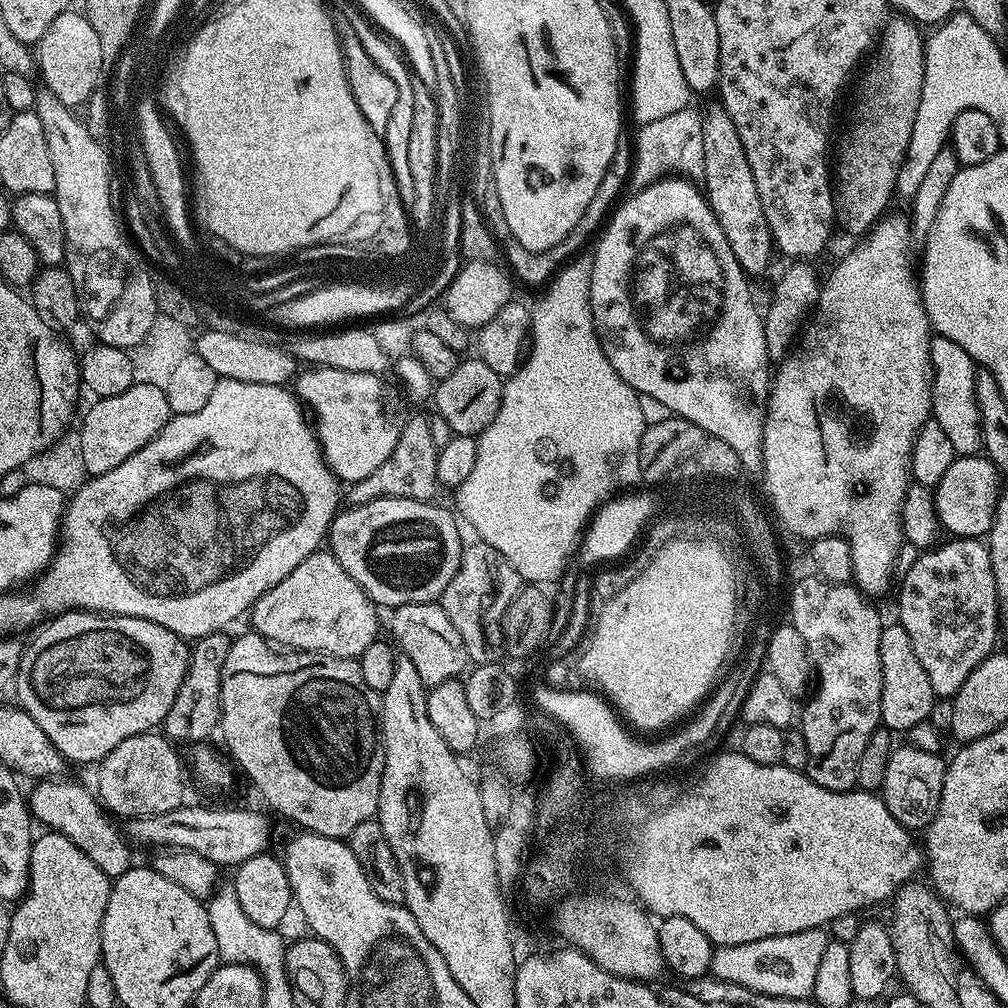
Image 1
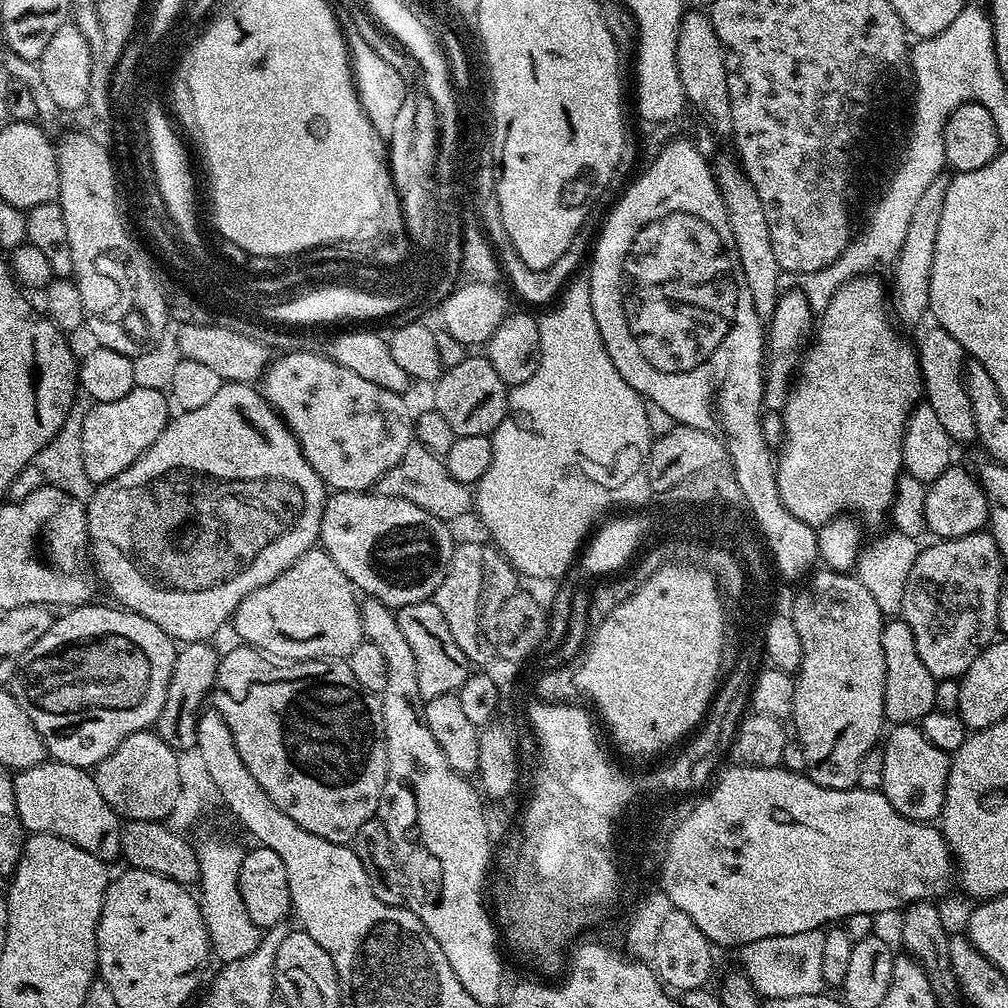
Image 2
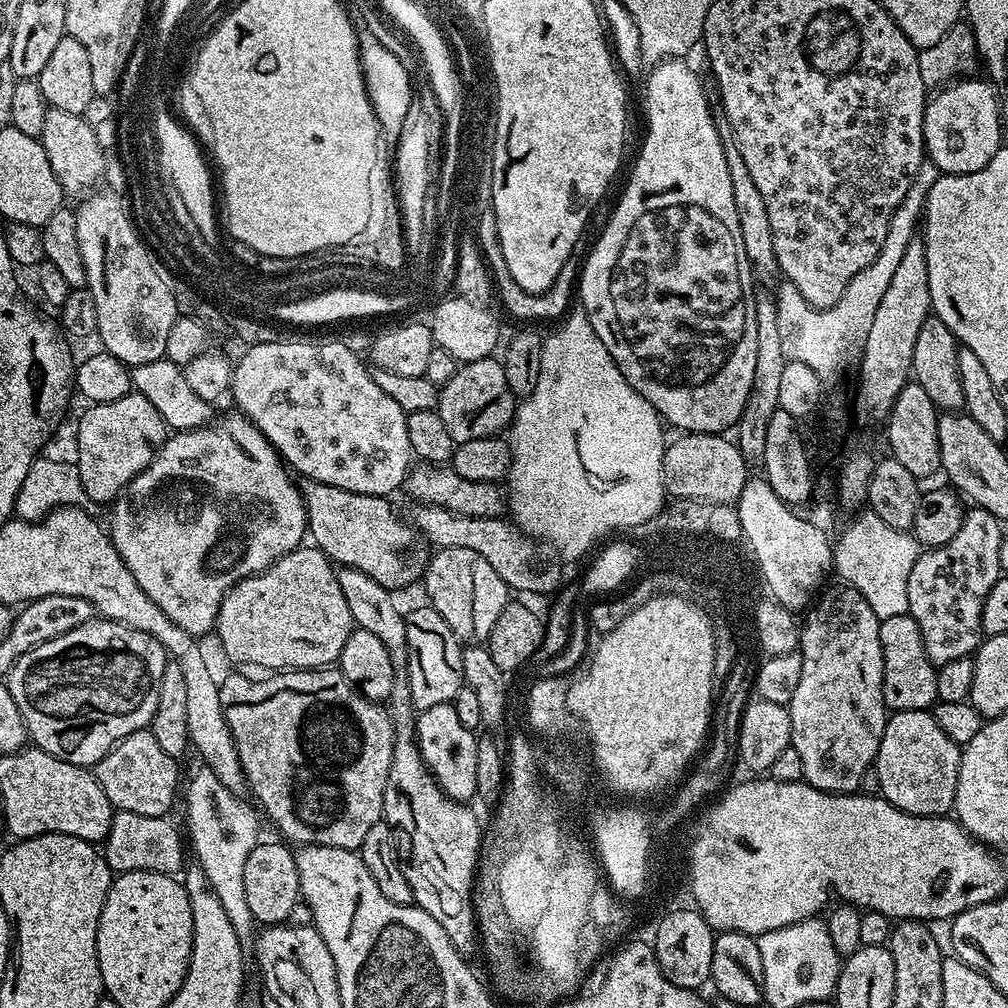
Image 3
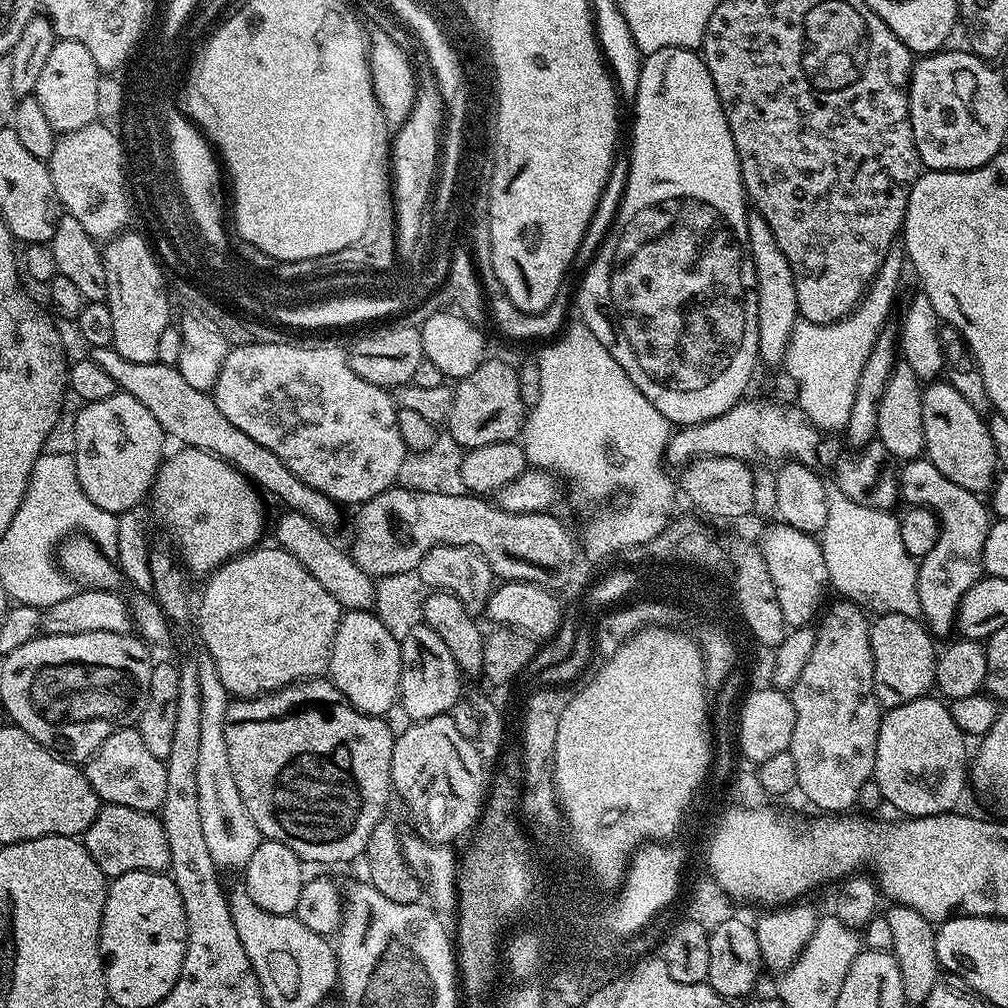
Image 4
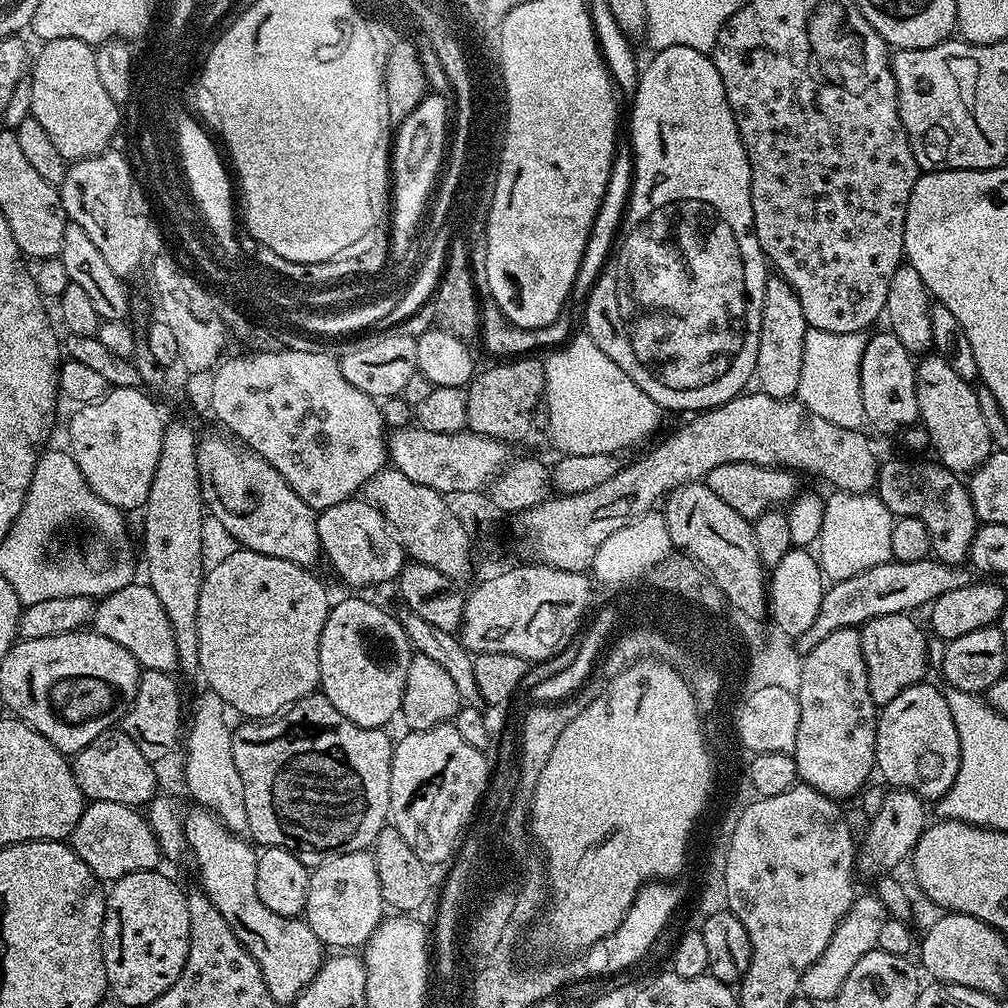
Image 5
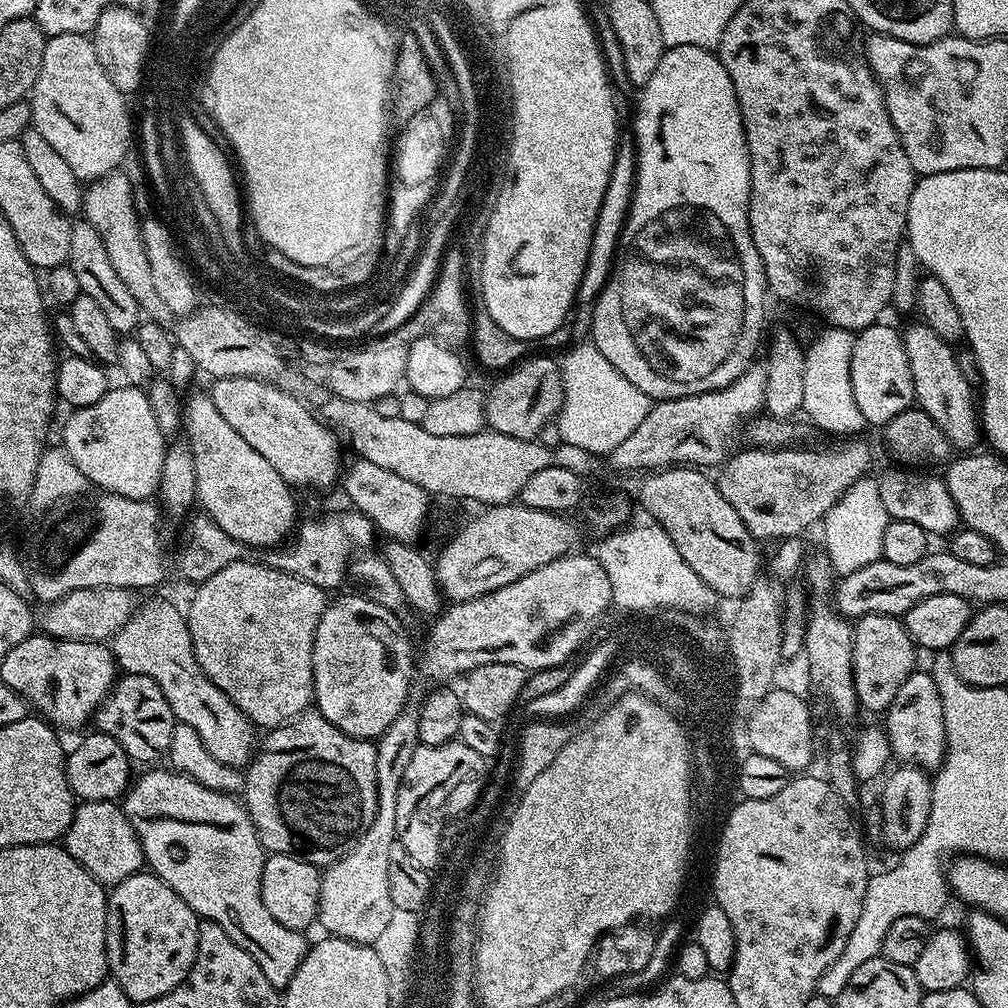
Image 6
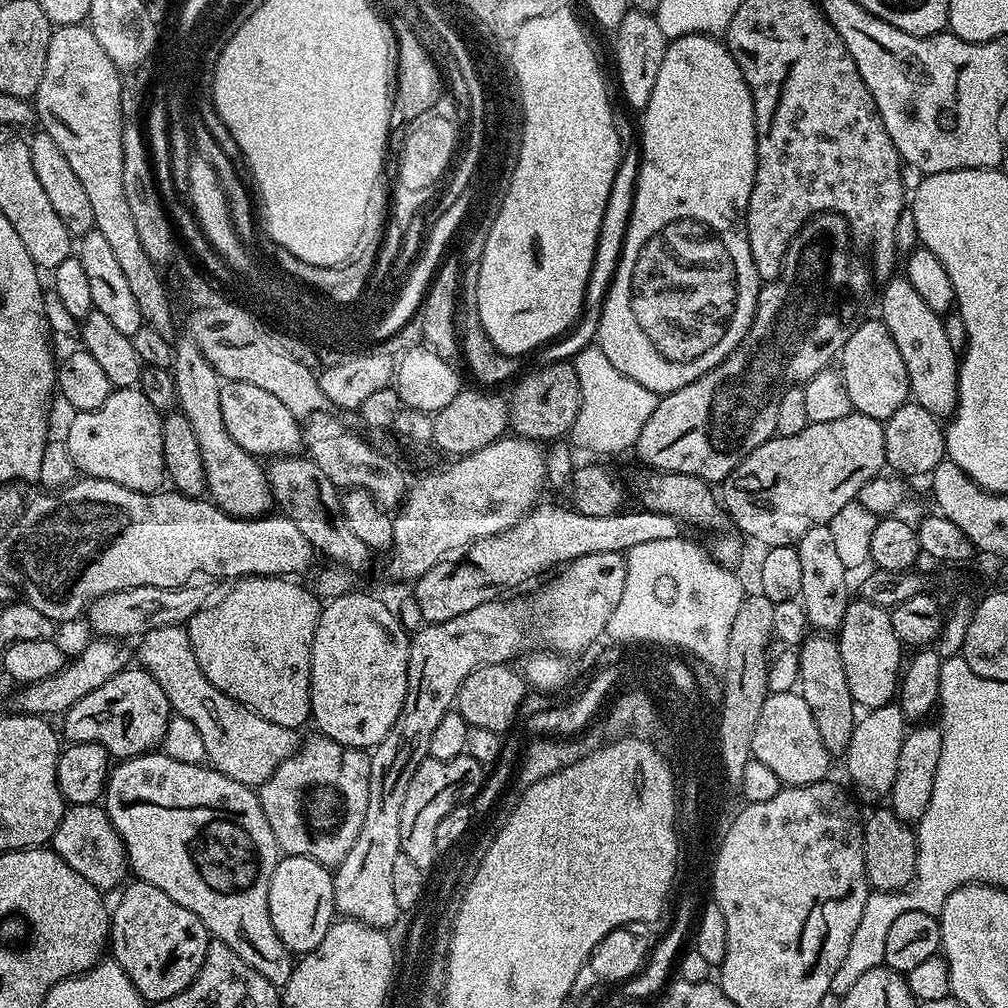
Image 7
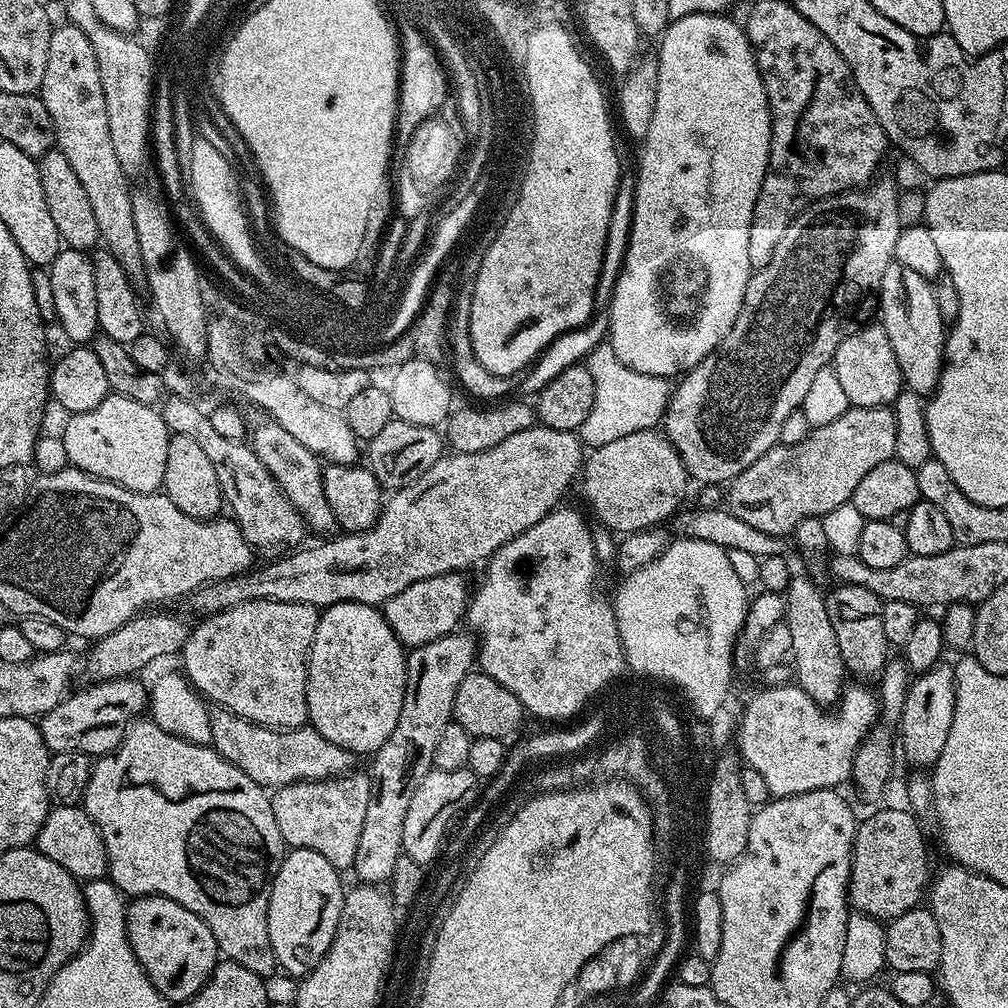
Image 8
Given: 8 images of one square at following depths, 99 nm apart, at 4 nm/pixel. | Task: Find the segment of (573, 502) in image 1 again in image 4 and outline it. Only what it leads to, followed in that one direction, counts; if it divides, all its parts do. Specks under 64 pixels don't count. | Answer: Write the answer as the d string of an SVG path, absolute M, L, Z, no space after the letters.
M576 322L572 329L565 331L559 338L553 339L551 342L545 343L544 349L540 352L540 357L535 361L538 370L542 374L542 398L538 398L538 406L534 406L527 413L522 429L522 443L524 445L524 456L532 468L543 468L545 472L551 472L557 477L565 478L572 483L572 488L576 491L576 496L580 500L608 500L611 496L616 496L621 492L624 497L621 498L620 504L616 504L613 508L605 510L601 516L596 516L588 524L584 536L582 532L582 548L588 551L588 556L592 560L604 560L607 556L612 556L615 552L624 554L629 549L634 549L640 544L648 543L651 539L656 538L666 530L668 524L674 519L672 511L676 508L676 496L678 497L678 488L674 480L664 473L666 469L666 461L664 459L664 451L668 445L670 435L670 425L668 420L658 414L658 410L654 410L654 406L646 398L646 394L642 394L642 390L638 390L638 386L634 386L634 382L630 382L630 378L626 374L626 370L622 370L622 366L618 366L618 362L614 362L614 358L610 358L610 350L606 350L606 346L602 346L602 342L598 342L598 338L594 338L594 334L582 322Z

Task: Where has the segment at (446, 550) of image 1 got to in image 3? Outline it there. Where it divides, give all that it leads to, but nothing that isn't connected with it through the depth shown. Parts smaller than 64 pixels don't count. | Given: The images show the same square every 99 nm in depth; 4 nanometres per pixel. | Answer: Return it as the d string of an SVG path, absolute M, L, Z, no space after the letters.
M301 479L298 491L308 515L307 535L333 565L357 568L370 574L374 582L389 590L410 586L423 577L430 559L430 545L407 519L392 509L392 500L370 494L354 494L326 486L322 482Z

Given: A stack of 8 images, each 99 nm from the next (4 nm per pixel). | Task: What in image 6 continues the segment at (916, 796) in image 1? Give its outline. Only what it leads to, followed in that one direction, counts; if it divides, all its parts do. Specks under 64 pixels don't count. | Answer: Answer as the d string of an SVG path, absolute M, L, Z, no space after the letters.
M917 670L902 682L902 690L894 694L887 712L882 716L882 729L888 736L891 755L908 766L925 770L940 767L946 754L946 722L942 718L942 698L934 686L931 671Z

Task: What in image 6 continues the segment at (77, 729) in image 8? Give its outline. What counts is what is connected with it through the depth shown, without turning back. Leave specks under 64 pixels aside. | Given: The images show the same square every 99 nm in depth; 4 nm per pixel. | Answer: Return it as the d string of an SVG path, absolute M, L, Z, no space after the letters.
M142 674L121 675L112 685L107 700L96 709L94 717L95 727L99 731L116 739L118 746L126 750L129 760L141 760L144 766L163 761L167 757L170 738L174 738L177 723L174 710L170 710L170 702L166 702L166 694L162 694L158 682Z

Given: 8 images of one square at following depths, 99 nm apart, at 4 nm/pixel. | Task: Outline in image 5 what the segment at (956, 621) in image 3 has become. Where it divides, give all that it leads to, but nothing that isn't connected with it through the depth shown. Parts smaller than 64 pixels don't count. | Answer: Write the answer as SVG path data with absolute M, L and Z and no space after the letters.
M884 460L880 465L876 495L893 517L918 518L932 540L933 555L944 564L961 565L980 521L965 481L936 460Z

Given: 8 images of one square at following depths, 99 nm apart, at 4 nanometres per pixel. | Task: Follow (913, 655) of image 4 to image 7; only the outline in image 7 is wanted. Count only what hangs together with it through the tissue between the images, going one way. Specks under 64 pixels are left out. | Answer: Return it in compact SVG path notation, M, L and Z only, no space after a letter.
M863 598L849 599L838 643L854 704L869 710L893 703L898 696L902 675L902 645L898 634L894 634L891 611Z

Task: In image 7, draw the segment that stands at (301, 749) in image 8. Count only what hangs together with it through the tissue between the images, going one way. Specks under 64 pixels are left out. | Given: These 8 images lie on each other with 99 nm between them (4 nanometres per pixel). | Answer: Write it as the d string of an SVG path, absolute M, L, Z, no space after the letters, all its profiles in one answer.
M175 624L162 626L158 630L150 630L142 637L139 644L139 663L156 679L158 686L162 686L173 713L194 722L194 727L198 729L198 735L202 737L202 742L206 746L207 763L217 768L222 774L226 774L226 778L234 778L234 782L242 782L247 788L255 789L265 784L270 774L274 774L274 770L278 770L278 766L282 766L286 758L296 753L302 743L301 733L297 729L278 726L278 722L270 722L262 718L245 704L239 704L234 698L222 694L222 690L218 690L218 686L214 686L210 678L202 674L198 666L198 658L194 658L194 650L190 646L187 627Z

